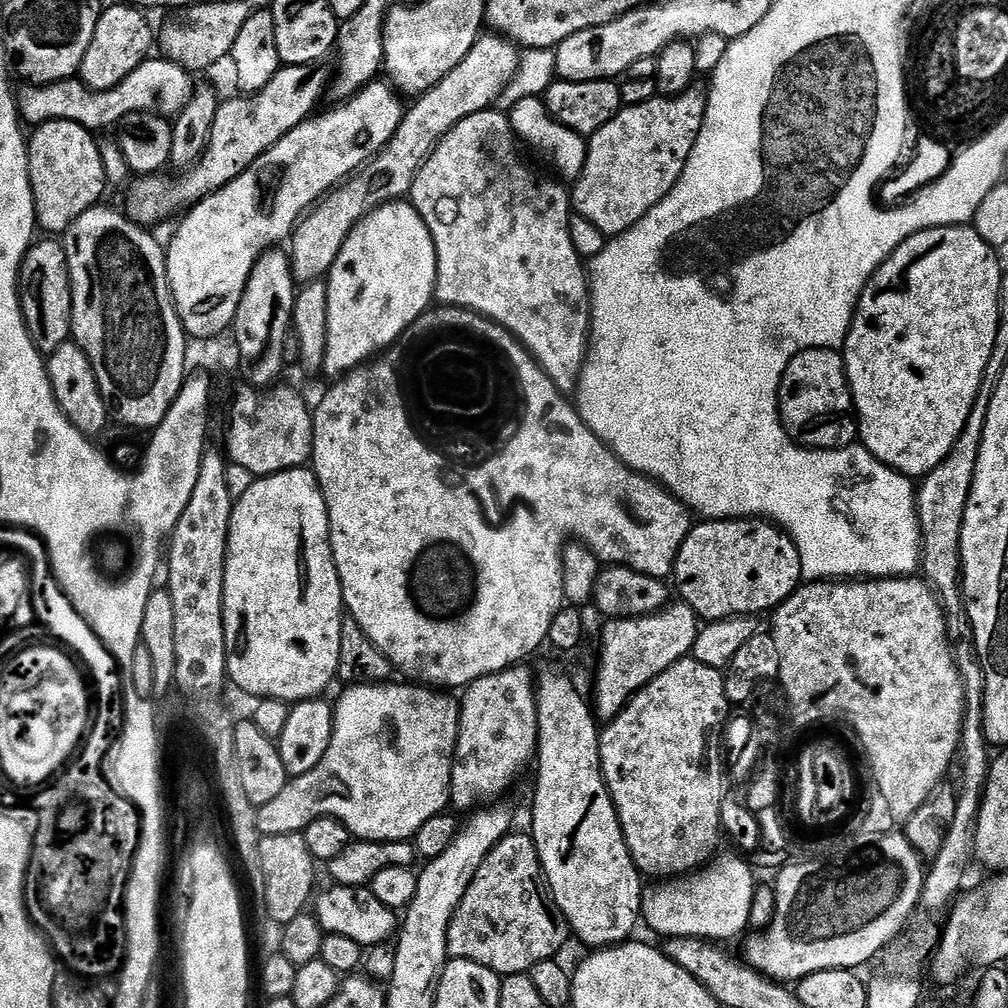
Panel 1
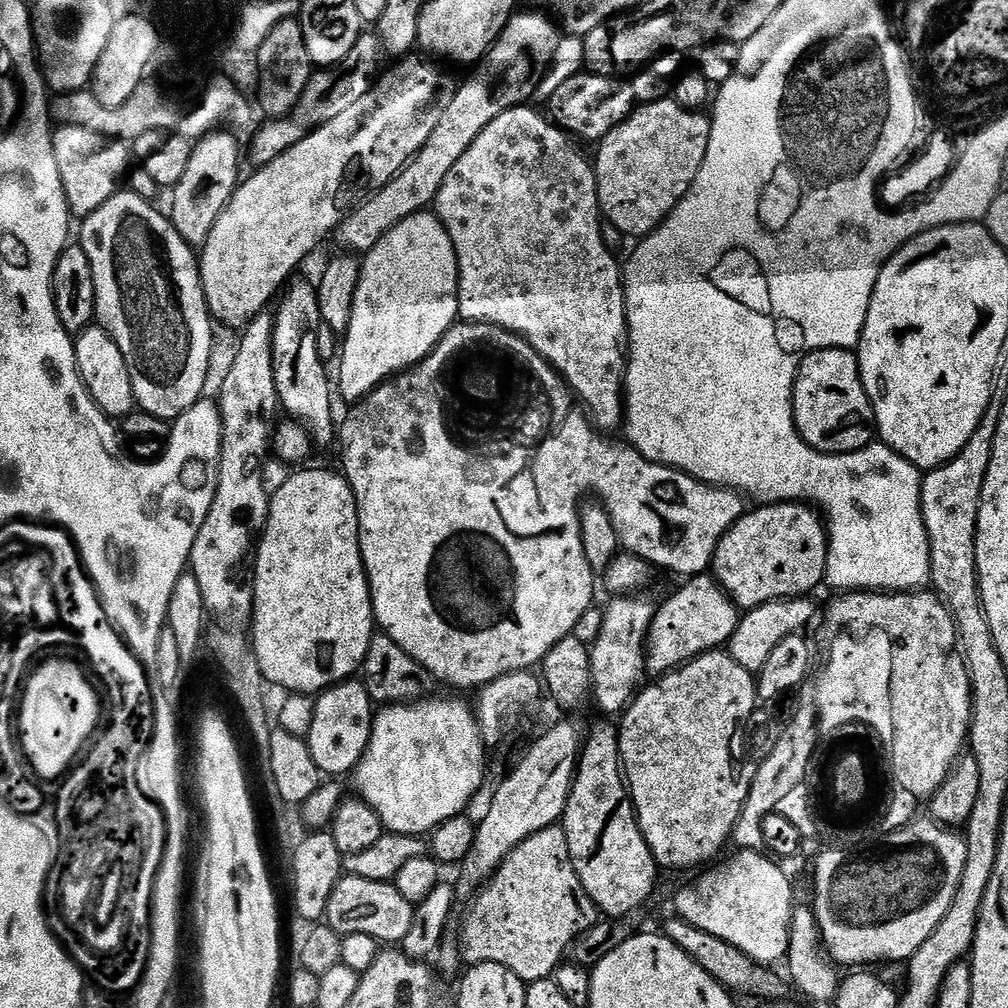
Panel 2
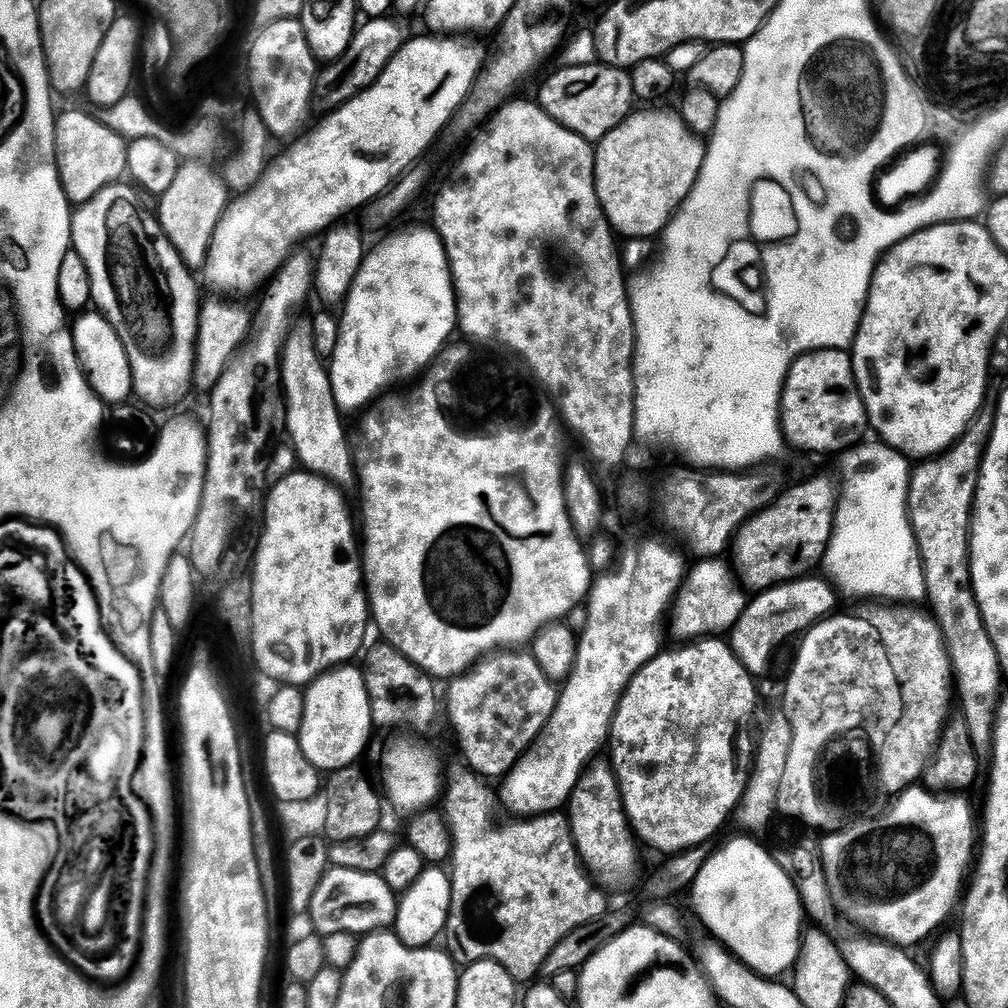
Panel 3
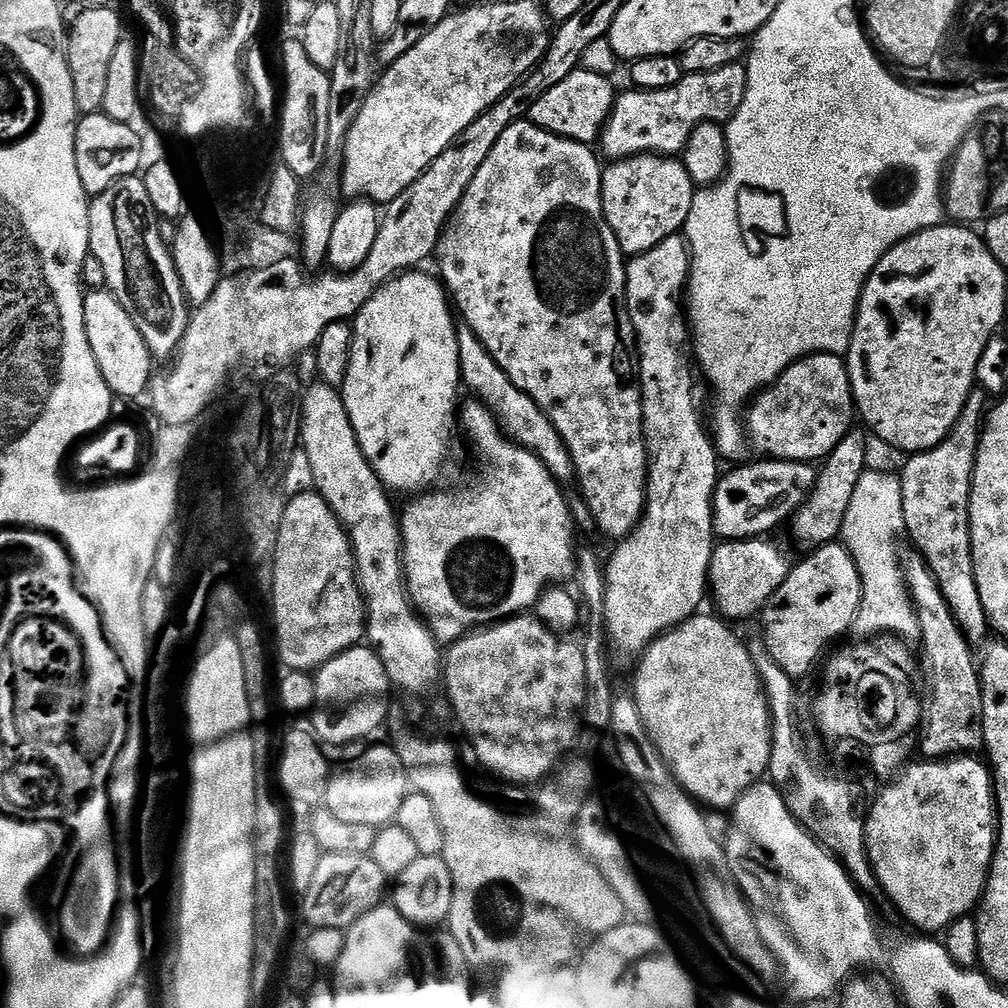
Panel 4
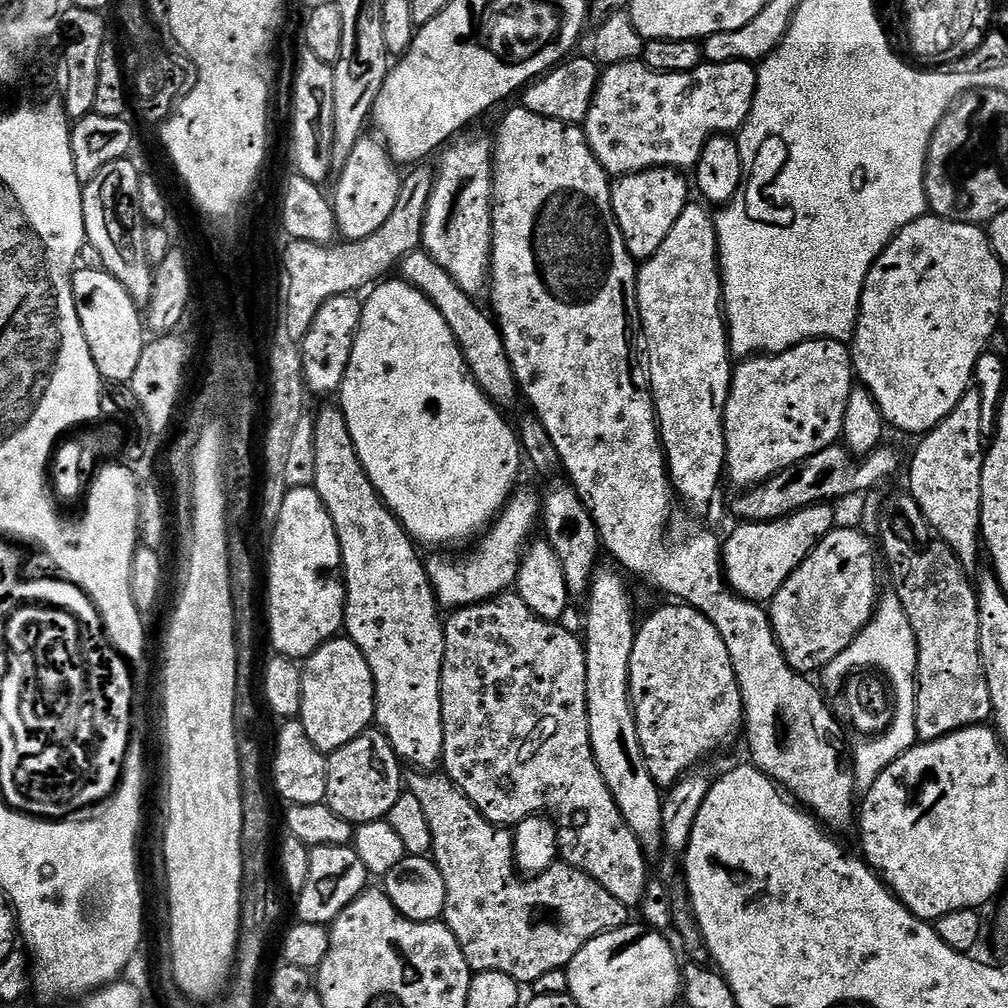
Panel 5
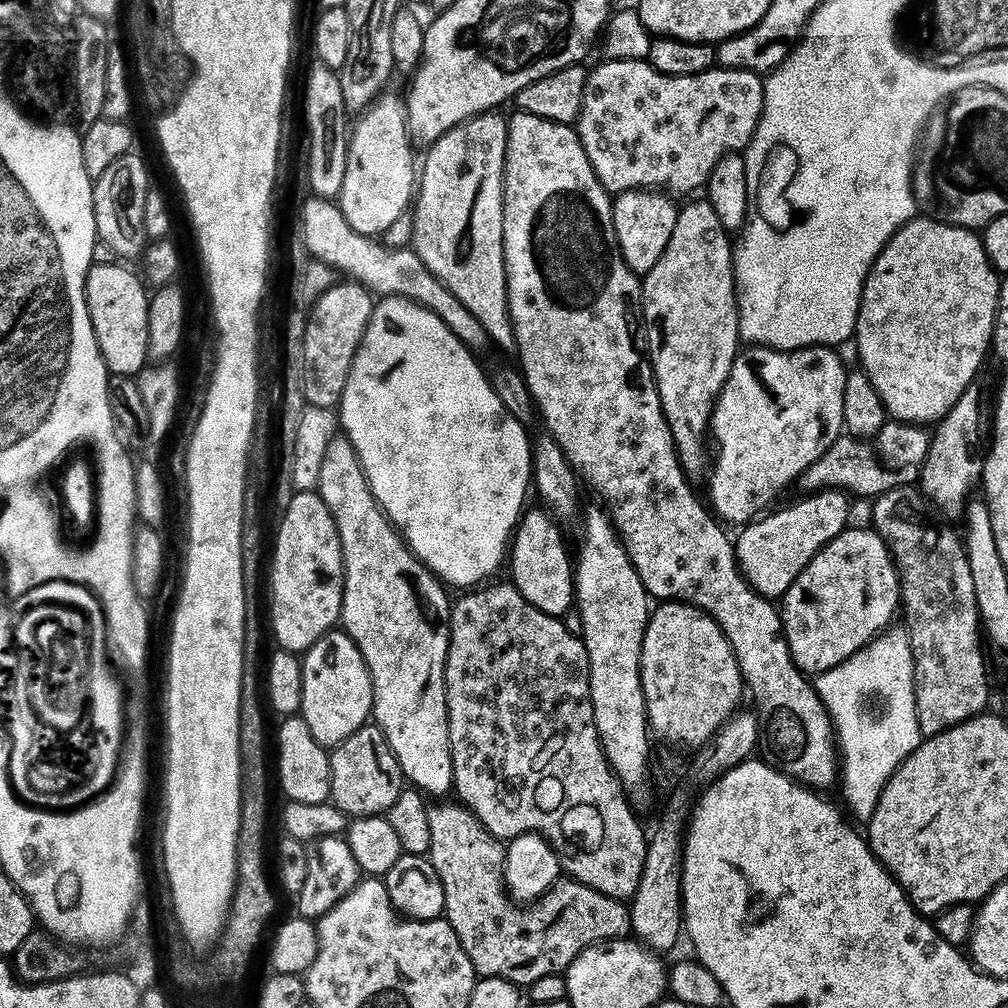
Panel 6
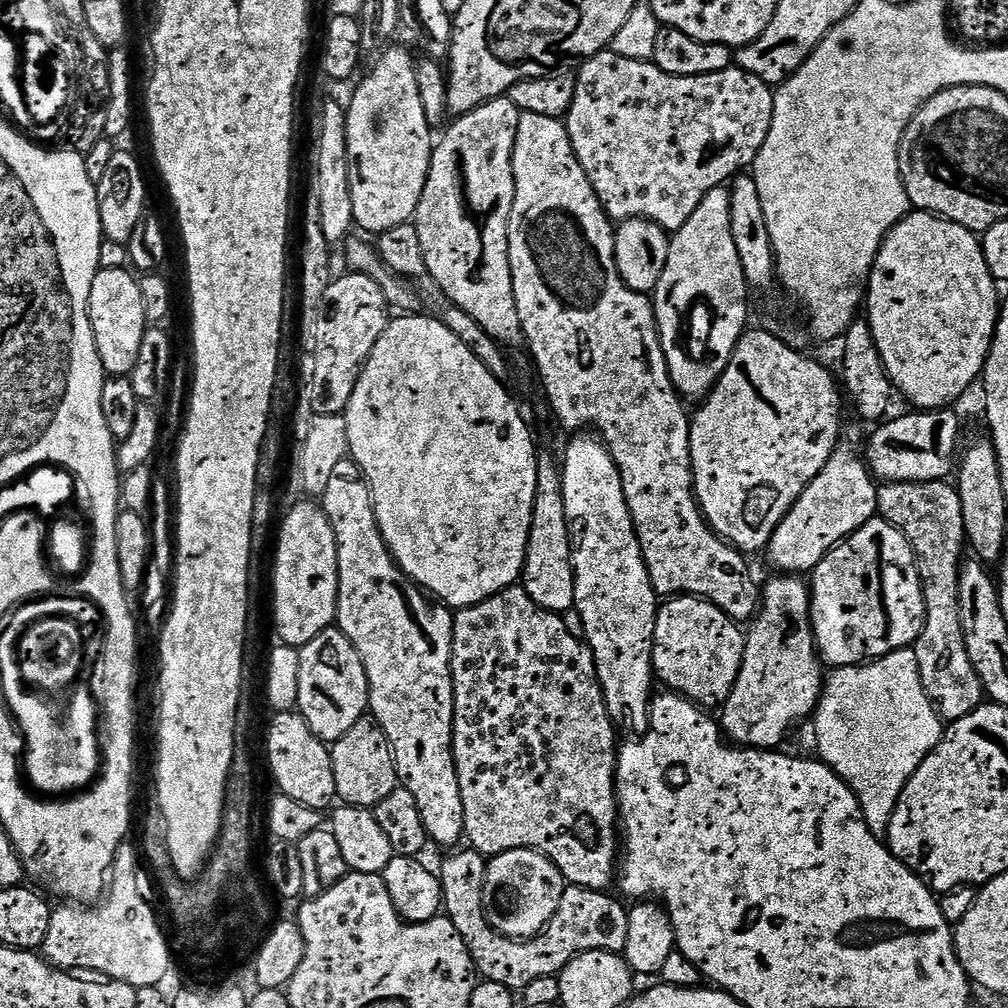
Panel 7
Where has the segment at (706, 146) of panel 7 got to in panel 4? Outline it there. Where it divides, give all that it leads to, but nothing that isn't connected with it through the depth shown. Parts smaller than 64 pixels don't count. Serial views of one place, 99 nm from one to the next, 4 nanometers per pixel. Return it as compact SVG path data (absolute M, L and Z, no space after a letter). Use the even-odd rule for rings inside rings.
M743 63L726 64L713 72L692 72L685 75L683 80L674 86L662 90L650 90L637 86L629 87L629 92L621 91L616 98L616 105L604 123L602 141L604 140L603 155L608 158L623 158L635 154L658 153L680 154L688 147L688 139L692 137L693 130L706 120L724 122L732 113L742 106L742 98L746 94L748 70Z

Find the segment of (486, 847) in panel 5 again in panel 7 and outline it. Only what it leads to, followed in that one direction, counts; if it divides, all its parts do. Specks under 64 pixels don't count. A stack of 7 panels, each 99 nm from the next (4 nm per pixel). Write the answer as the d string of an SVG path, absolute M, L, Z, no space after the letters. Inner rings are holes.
M475 850L456 852L438 867L440 889L444 891L443 911L458 930L472 959L472 967L481 977L513 990L523 990L535 979L555 977L576 956L584 952L623 953L628 937L627 907L620 905L607 891L565 887L554 916L536 936L511 940L496 932L484 917L484 870L486 860Z

